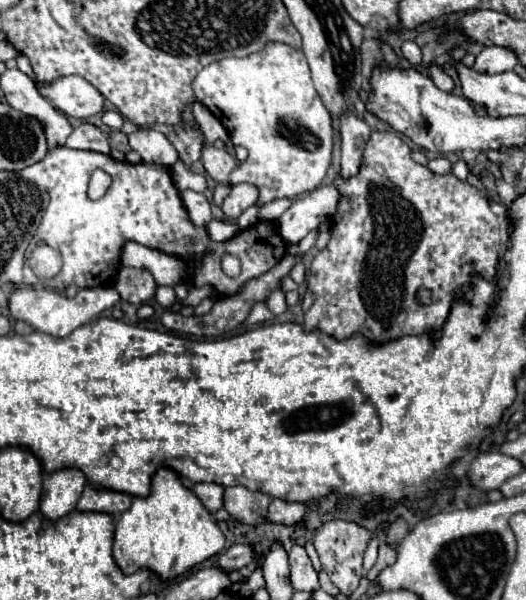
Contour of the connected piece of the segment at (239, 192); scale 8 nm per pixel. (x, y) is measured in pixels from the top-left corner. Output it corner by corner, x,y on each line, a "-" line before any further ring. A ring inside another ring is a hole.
239,183
239,185
233,185
231,187
231,193
225,197
221,209
225,213
227,219
235,221
247,207
255,205
257,201
257,187
255,185
249,185
249,183

